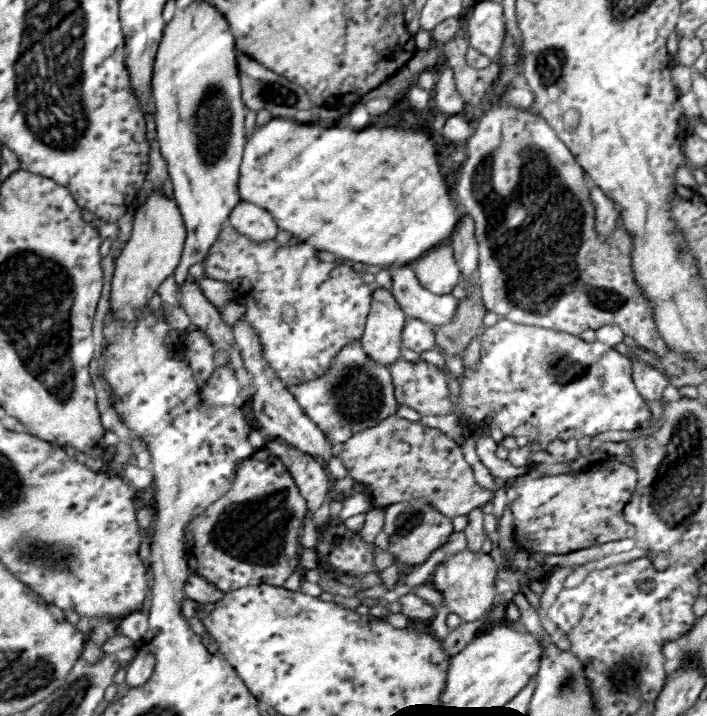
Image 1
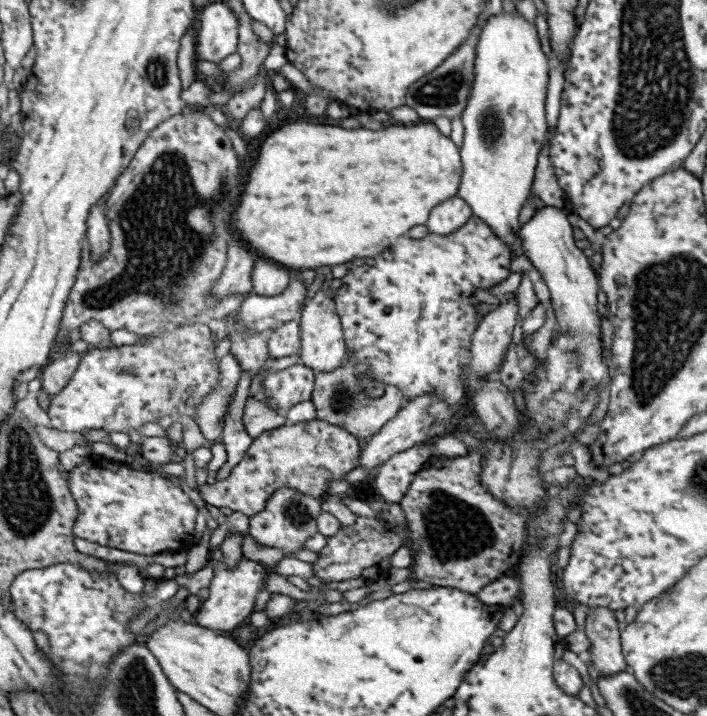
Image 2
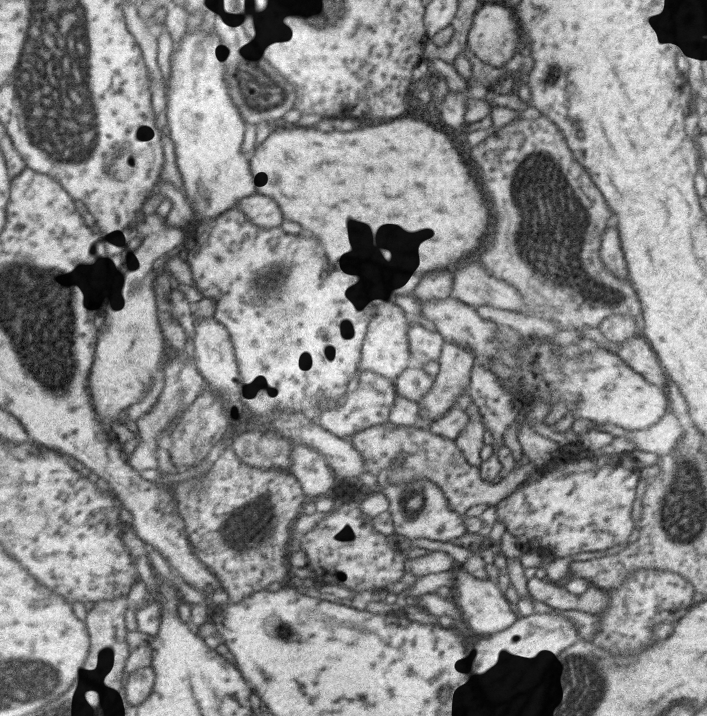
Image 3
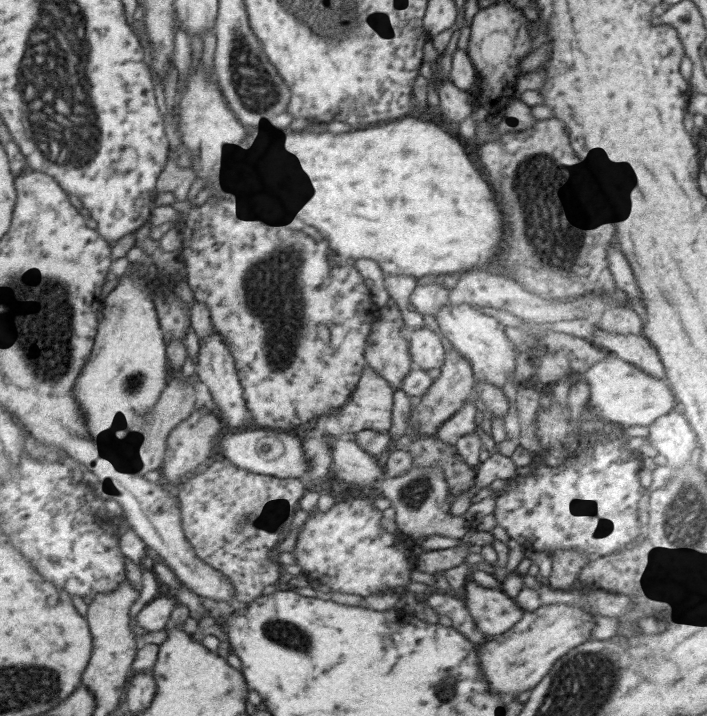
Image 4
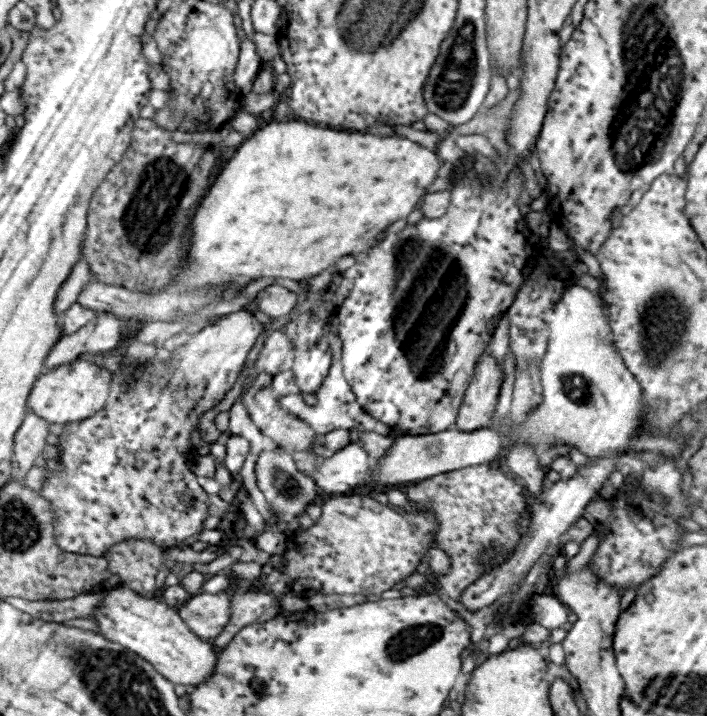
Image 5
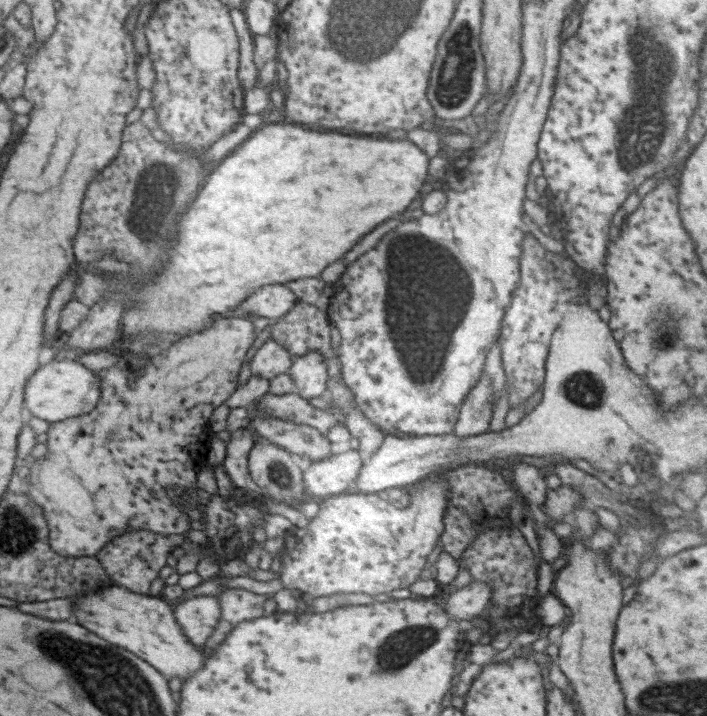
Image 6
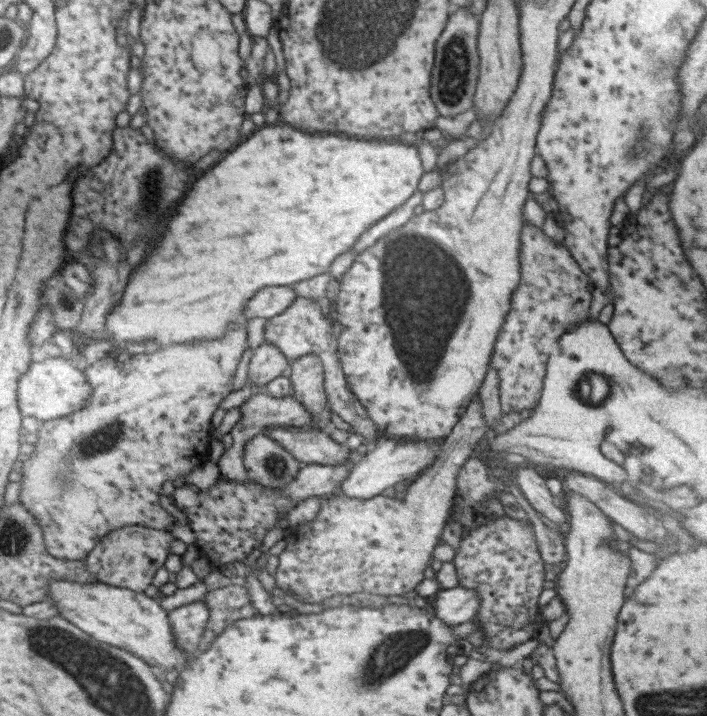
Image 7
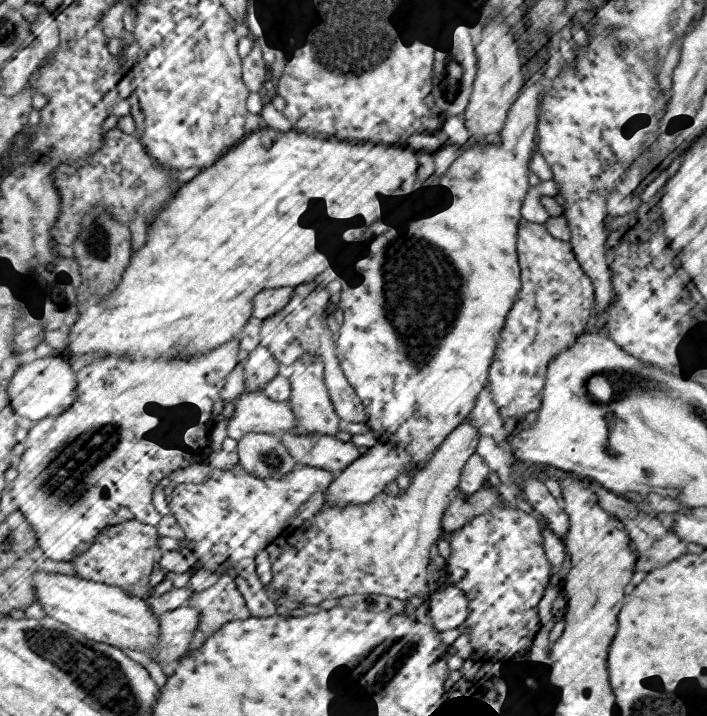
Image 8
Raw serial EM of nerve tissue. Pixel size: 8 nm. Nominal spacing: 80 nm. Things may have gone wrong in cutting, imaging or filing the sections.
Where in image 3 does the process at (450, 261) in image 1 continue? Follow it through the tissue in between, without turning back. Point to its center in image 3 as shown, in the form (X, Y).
(439, 285)

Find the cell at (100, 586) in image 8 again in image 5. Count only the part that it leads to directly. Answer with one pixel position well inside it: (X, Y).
(153, 630)

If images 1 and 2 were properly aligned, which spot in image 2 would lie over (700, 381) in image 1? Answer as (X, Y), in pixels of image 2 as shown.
(6, 381)

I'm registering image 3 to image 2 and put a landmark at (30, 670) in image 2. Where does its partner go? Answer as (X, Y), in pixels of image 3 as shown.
(676, 670)

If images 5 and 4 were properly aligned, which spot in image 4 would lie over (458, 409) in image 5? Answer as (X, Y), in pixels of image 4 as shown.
(248, 409)

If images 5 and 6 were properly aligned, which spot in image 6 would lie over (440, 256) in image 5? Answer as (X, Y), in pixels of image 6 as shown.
(440, 256)

